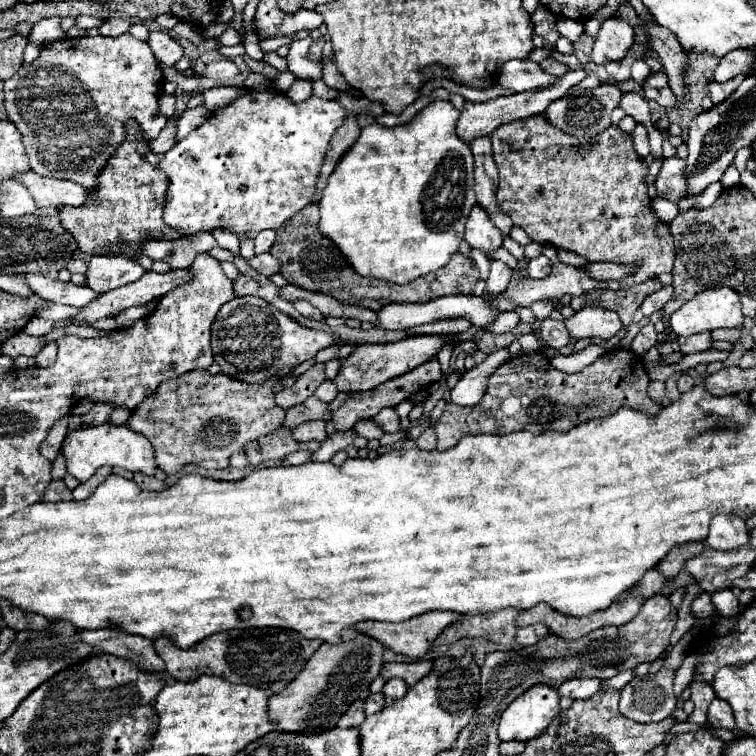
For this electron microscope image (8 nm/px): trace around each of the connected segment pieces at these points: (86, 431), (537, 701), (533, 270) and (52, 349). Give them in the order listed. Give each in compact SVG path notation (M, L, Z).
M103 422L99 426L79 426L79 428L67 430L67 436L61 444L61 454L67 460L69 474L73 474L79 482L89 480L99 466L121 466L125 470L131 470L131 472L139 470L149 476L157 468L149 440L143 434L137 434L127 426L115 426L111 422Z
M535 684L503 712L499 720L499 738L531 740L545 732L549 722L559 714L559 694L547 684Z
M543 255L529 261L529 276L534 279L543 279L551 273L551 262Z
M49 342L49 344L43 348L43 352L39 352L39 356L37 356L37 366L39 366L39 368L51 366L51 364L55 362L55 356L57 356L57 344L55 344L55 342Z

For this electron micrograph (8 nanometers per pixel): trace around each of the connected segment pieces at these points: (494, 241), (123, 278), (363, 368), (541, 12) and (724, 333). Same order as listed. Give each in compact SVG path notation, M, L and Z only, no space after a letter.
M475 204L471 208L471 214L465 224L467 244L471 248L481 248L481 250L489 252L489 250L495 250L501 246L501 238L503 238L503 234L499 232L499 228L495 228L495 224L491 224L491 218L487 216L485 208Z
M127 254L91 256L87 264L87 286L99 294L131 284L145 274L143 266Z
M413 336L413 338L405 338L399 342L391 342L391 344L359 344L355 346L355 350L343 360L337 378L333 380L339 388L339 392L363 392L363 390L371 390L377 384L383 384L391 378L397 378L405 372L409 372L411 368L417 368L419 364L427 362L431 356L435 356L439 352L439 348L451 342L451 338L441 338L441 336Z
M541 6L539 10L533 12L531 20L533 20L533 24L535 24L537 36L541 36L547 44L555 44L555 42L559 40L559 32L555 30L555 28L557 28L557 26L555 26L557 16L555 16L553 12L549 12L547 8Z
M733 328L733 330L715 330L715 332L711 332L711 336L713 336L713 340L727 340L727 342L737 342L739 338L741 338L741 332L743 332L743 328Z

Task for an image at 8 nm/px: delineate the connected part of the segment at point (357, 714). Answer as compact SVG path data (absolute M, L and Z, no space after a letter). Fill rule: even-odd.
M355 700L355 702L347 708L347 712L339 718L337 726L339 726L339 728L359 726L363 720L365 720L365 714L363 714L363 700Z

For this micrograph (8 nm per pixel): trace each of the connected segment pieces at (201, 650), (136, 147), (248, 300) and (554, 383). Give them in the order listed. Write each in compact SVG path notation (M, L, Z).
M253 628L219 632L197 642L187 650L175 648L169 640L159 638L153 644L167 666L167 676L173 680L187 682L201 674L213 674L223 676L233 684L251 684L259 688L273 688L273 692L279 692L305 668L307 660L315 654L323 640L309 640L303 638L299 632L283 628Z
M135 120L123 124L125 140L117 146L115 154L105 162L97 176L97 184L83 206L63 206L59 210L59 222L69 232L79 248L87 254L99 254L99 248L107 244L139 244L147 236L173 240L179 238L179 230L169 228L163 220L167 176L159 168L163 154L151 150L151 140L147 140Z
M241 296L223 304L211 328L215 362L221 366L223 374L243 382L259 382L275 374L285 376L293 366L313 358L321 348L333 344L339 344L335 336L299 324L259 296Z
M627 348L605 352L591 366L585 366L577 374L565 374L553 368L543 352L521 354L501 364L487 378L487 390L481 404L465 408L457 404L445 406L443 416L435 422L437 450L455 446L467 434L509 434L521 430L529 430L533 434L547 430L565 432L581 424L587 418L587 412L605 412L605 408L613 408L607 404L621 404L641 412L657 414L659 406L653 406L653 400L647 398L647 384L649 374L641 356Z

